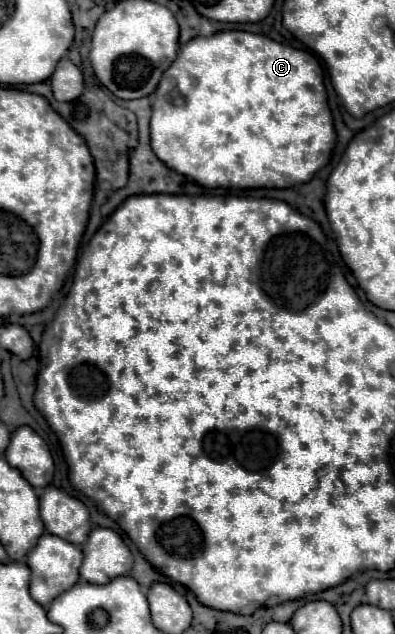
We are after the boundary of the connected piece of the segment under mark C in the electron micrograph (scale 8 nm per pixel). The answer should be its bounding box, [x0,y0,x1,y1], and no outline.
[150,31,336,189]

